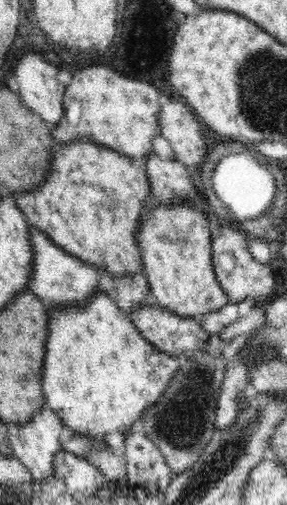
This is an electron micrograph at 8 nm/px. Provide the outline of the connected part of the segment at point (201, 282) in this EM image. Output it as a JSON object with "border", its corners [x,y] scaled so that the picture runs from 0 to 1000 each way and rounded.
{"border":[[[596,402],[498,418],[474,455],[474,477],[498,505],[498,535],[533,596],[631,628],[686,636],[704,622],[794,602],[794,586],[753,552],[725,450],[728,424],[679,406]]]}

